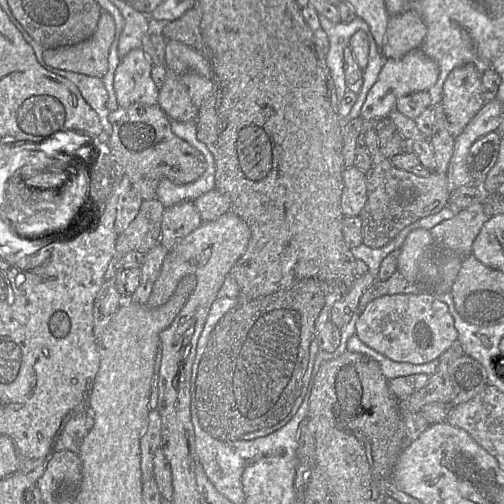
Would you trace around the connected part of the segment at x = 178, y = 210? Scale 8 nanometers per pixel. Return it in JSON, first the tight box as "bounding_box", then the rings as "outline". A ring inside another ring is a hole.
{"bounding_box":[160,201,201,251],"outline":[[[191,201],[165,208],[160,244],[168,251],[172,250],[180,240],[197,229],[201,223],[199,212]]]}

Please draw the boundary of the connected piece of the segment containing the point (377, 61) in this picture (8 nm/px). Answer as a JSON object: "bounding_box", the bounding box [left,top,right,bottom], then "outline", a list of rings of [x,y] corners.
{"bounding_box":[341,31,386,124],"outline":[[[367,31],[366,34],[369,34],[367,38],[369,42],[369,54],[368,54],[368,64],[366,68],[363,70],[363,84],[360,91],[357,94],[357,99],[354,105],[352,106],[349,114],[343,120],[341,120],[343,124],[346,124],[351,119],[359,117],[367,93],[369,92],[373,84],[376,82],[378,75],[381,71],[381,68],[386,59],[382,55],[378,46],[376,45],[376,42],[372,36],[371,31]]]}

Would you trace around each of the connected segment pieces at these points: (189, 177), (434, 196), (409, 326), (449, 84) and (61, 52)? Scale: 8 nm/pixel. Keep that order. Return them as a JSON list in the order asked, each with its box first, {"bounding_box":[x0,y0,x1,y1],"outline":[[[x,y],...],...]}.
[{"bounding_box":[107,103,207,200],"outline":[[[133,103],[119,107],[109,113],[108,121],[112,131],[107,139],[107,151],[123,168],[143,200],[157,197],[162,178],[175,184],[189,184],[199,179],[207,169],[201,152],[173,133],[170,118],[158,105]]]},{"bounding_box":[359,129,448,248],"outline":[[[372,129],[365,133],[364,142],[370,152],[371,166],[365,173],[367,202],[359,215],[362,243],[370,248],[382,248],[408,225],[436,214],[448,205],[448,180],[446,174],[433,172],[419,177],[394,167],[380,152],[377,135]]]},{"bounding_box":[355,293,458,364],"outline":[[[433,293],[394,294],[374,299],[360,314],[355,334],[391,360],[412,364],[438,359],[458,338],[448,306]]]},{"bounding_box":[441,63,485,137],"outline":[[[473,63],[454,68],[443,85],[441,103],[445,128],[458,137],[470,120],[485,104],[482,98],[482,73]]]},{"bounding_box":[43,10,115,78],"outline":[[[102,10],[93,35],[76,45],[47,48],[43,60],[51,67],[102,78],[108,71],[108,56],[115,37],[113,17]]]}]

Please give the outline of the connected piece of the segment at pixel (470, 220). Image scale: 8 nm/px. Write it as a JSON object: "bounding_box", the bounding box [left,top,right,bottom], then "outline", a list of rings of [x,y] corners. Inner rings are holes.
{"bounding_box":[429,203,489,256],"outline":[[[473,203],[429,231],[440,249],[448,249],[460,256],[467,256],[471,254],[473,241],[489,218],[484,213],[481,203]]]}

